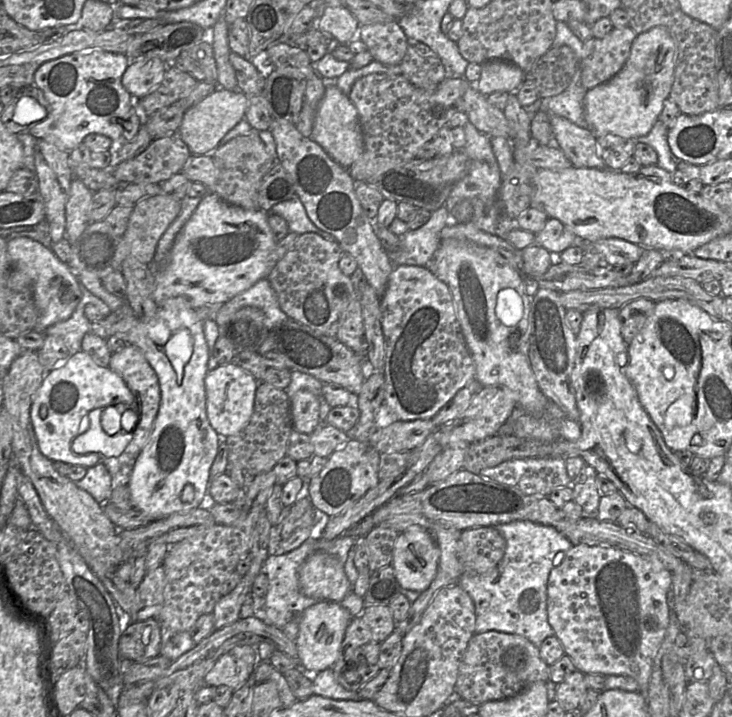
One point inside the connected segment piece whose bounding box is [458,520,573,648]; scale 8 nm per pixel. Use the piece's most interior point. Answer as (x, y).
(512, 598)

